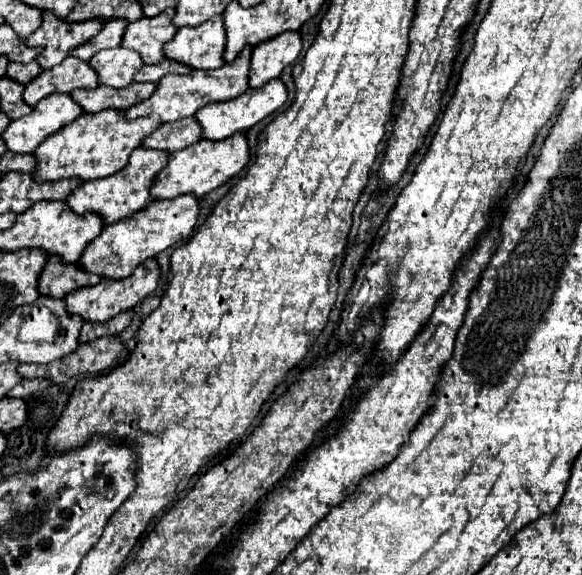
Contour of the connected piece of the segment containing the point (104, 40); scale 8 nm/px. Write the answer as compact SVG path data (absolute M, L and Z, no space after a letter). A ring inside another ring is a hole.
M107 21L107 25L101 29L101 33L97 37L87 41L87 45L81 45L79 49L75 49L71 55L79 57L83 61L89 61L101 49L119 47L123 41L125 29L127 29L127 21Z

